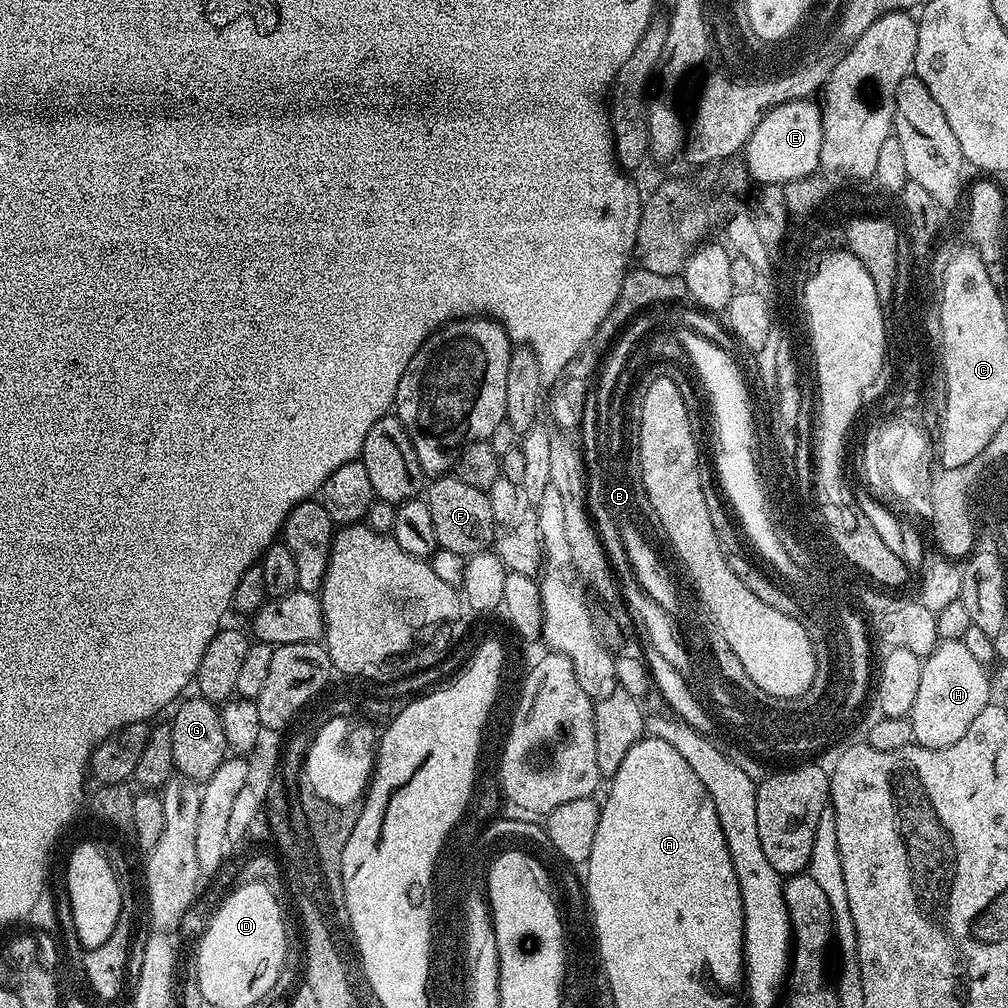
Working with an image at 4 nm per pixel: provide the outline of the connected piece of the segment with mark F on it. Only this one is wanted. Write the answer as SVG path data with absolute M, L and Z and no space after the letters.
M444 474L427 485L426 499L434 517L434 534L440 548L454 550L454 554L467 558L493 547L498 525L494 510L490 510L487 491L467 485L456 474Z

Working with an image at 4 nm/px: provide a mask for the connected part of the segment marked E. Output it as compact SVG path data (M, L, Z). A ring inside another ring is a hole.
M811 99L795 100L779 104L777 108L771 108L758 122L756 129L750 134L748 141L744 143L742 156L749 177L753 176L760 186L779 186L778 184L791 185L795 180L806 179L820 168L820 155L822 154L822 126L824 118L819 103Z

